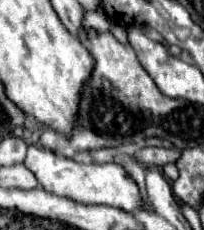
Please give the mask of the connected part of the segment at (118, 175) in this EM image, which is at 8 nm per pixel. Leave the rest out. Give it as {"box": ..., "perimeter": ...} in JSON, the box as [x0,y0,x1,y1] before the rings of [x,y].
{"box":[25,145,143,211],"perimeter":[[[31,145],[25,157],[25,167],[37,177],[39,185],[53,195],[67,197],[77,203],[103,203],[123,211],[143,209],[137,185],[133,183],[133,179],[129,179],[129,175],[125,175],[125,169],[117,163],[95,165],[91,155],[85,152],[82,152],[82,160],[76,160],[51,153],[51,151],[43,151]]]}

